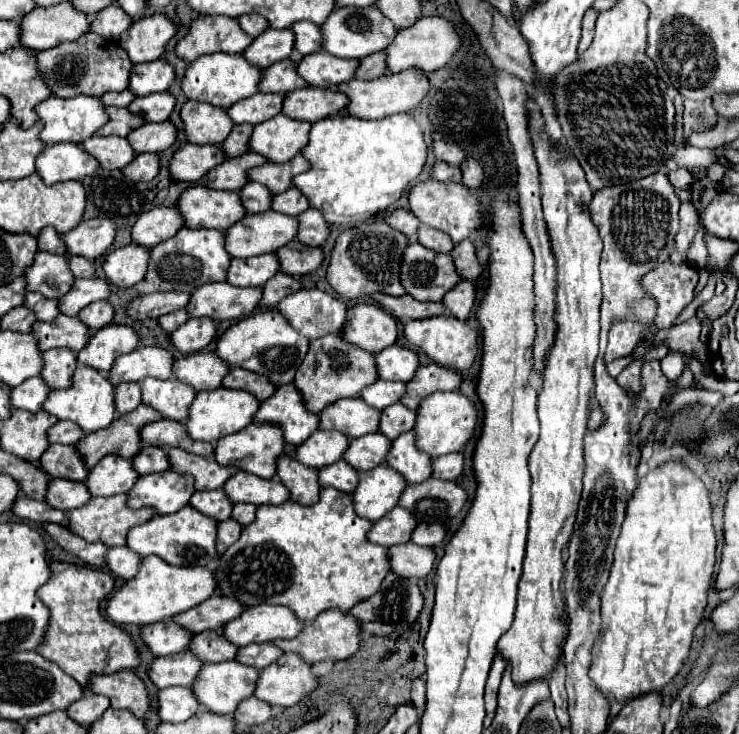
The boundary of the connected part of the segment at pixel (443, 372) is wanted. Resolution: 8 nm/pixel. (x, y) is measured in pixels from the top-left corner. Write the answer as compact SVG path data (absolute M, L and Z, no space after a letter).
M436 363L422 365L414 373L412 381L408 381L408 391L404 393L404 399L400 399L400 403L414 411L424 397L436 391L456 391L460 383L462 383L462 375L452 369L440 367Z

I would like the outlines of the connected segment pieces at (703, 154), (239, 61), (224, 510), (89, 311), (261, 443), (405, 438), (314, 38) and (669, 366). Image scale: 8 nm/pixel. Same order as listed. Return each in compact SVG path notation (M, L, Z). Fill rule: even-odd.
M690 147L690 149L680 149L674 153L674 161L678 163L678 167L686 167L686 169L698 169L698 167L710 167L716 163L716 157L710 149L698 149L698 147Z
M212 53L212 55L202 55L196 61L192 61L182 77L182 93L186 95L186 99L196 99L196 101L204 101L216 107L224 107L228 109L230 105L234 105L236 101L250 97L254 93L258 93L258 79L260 79L260 69L256 69L254 65L250 65L244 57L240 55L224 55L224 53Z
M196 491L190 497L190 505L200 513L212 517L214 521L224 521L230 517L232 503L224 495L224 491Z
M94 301L92 305L86 305L84 309L80 309L78 313L78 319L90 329L90 331L96 331L104 325L108 325L114 317L114 309L108 301Z
M248 425L240 433L222 437L216 443L214 459L220 465L234 465L246 469L262 479L272 479L276 473L276 459L282 453L282 431L274 425ZM256 457L256 465L236 465Z
M402 433L392 441L392 447L386 455L386 465L398 471L406 483L422 483L430 477L432 457L426 453L420 453L414 447L414 433Z
M298 21L296 25L290 27L296 41L294 41L294 49L300 53L300 55L308 55L308 53L314 53L320 49L320 29L318 25L314 25L312 21Z
M668 351L668 355L660 363L662 363L662 373L670 381L676 381L682 375L682 371L684 371L684 355L680 355L680 353Z

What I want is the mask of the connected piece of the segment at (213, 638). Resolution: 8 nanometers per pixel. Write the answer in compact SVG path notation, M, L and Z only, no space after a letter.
M204 631L192 637L188 651L196 653L200 661L204 663L220 663L230 661L236 655L236 649L232 643L228 643L224 637L220 637L220 631Z

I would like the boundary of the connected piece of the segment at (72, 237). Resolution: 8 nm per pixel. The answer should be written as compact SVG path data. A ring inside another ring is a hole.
M90 219L82 221L76 229L60 235L68 255L80 255L88 259L96 259L104 255L104 251L112 245L116 235L116 225L110 219Z

